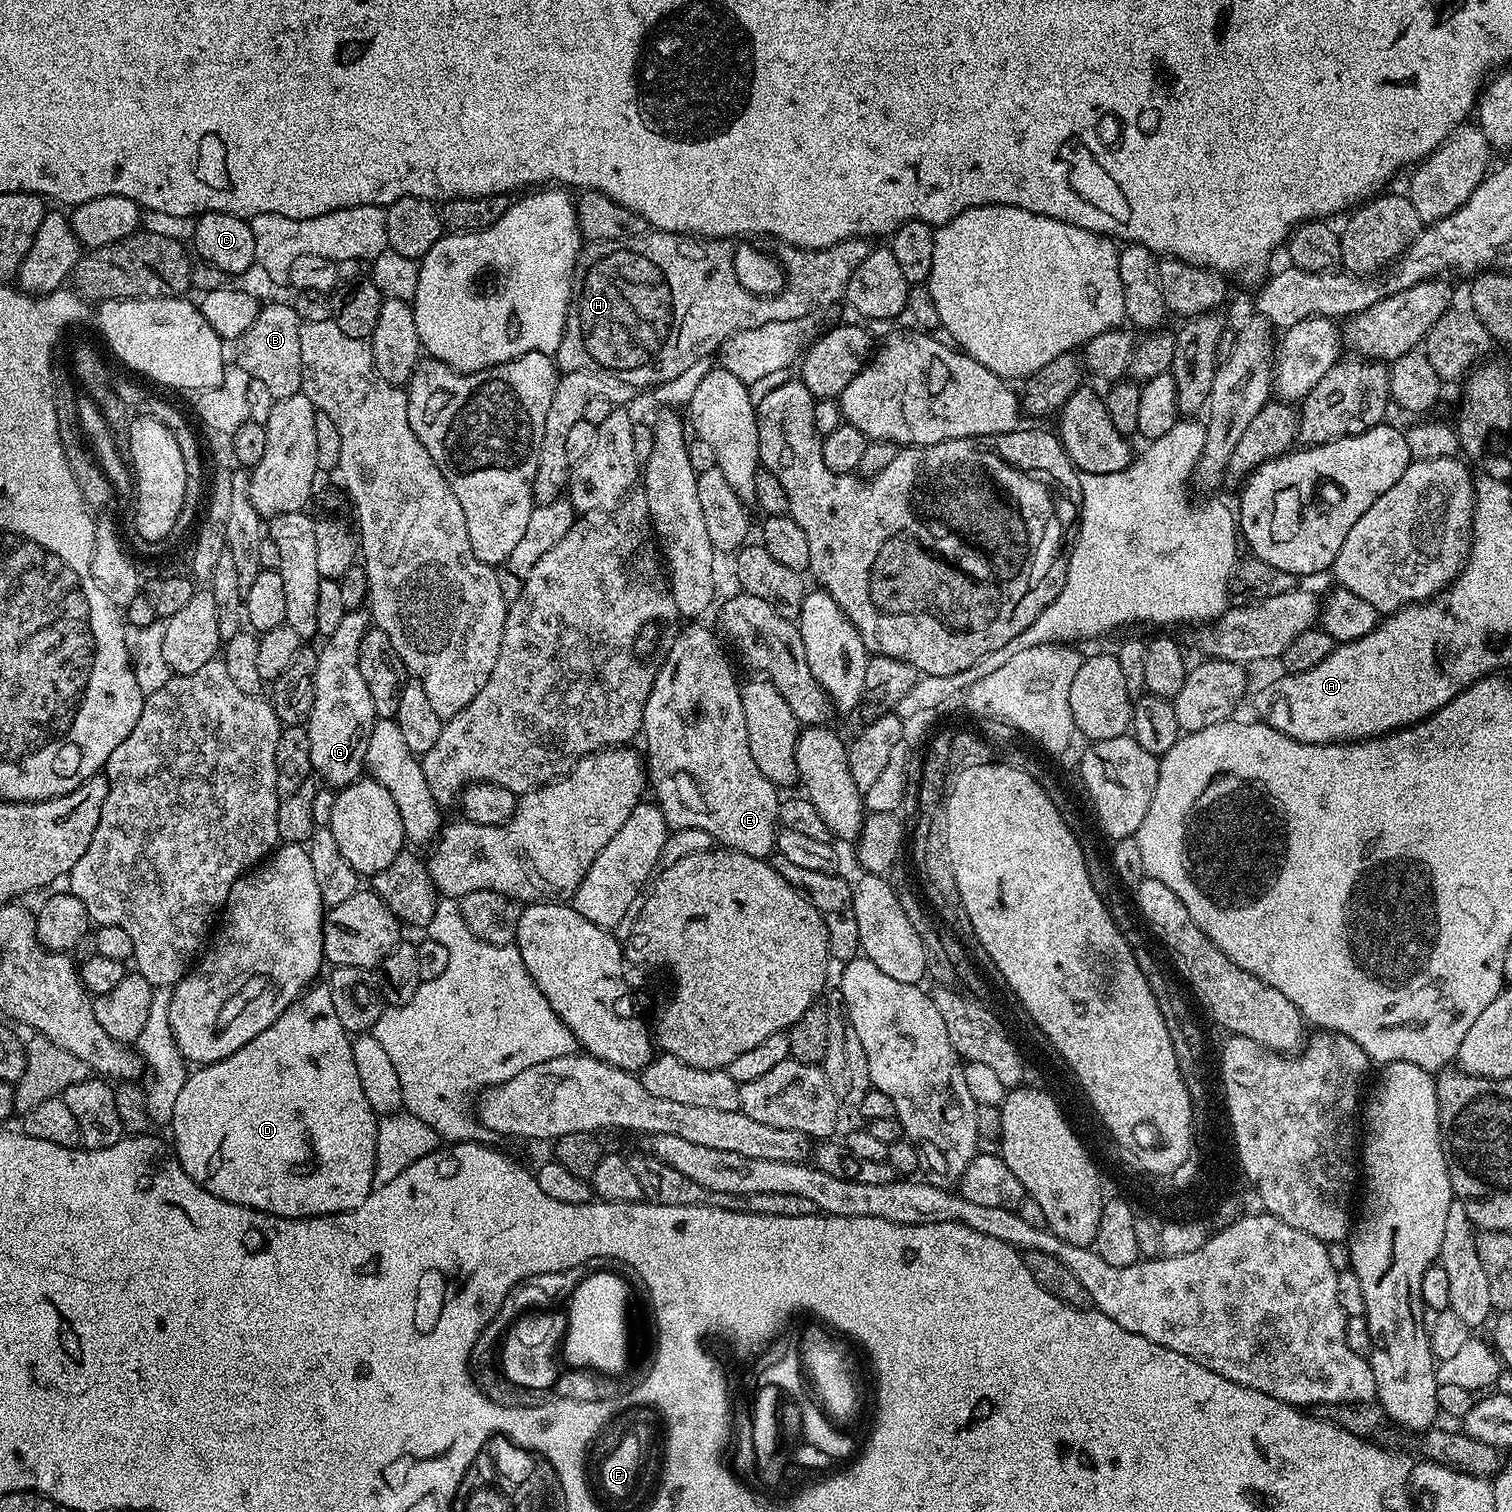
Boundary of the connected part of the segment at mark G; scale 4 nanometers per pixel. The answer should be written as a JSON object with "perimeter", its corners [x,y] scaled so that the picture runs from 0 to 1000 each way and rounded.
{"perimeter":[[[230,403],[228,404],[226,411],[224,411],[224,414],[221,417],[221,419],[218,419],[214,424],[214,427],[211,427],[209,432],[209,445],[208,446],[208,467],[205,470],[202,477],[204,482],[204,487],[205,488],[205,504],[206,505],[206,510],[209,511],[212,517],[214,516],[215,519],[219,520],[220,522],[224,522],[228,521],[229,519],[233,519],[234,517],[239,515],[241,513],[242,506],[241,502],[242,501],[242,493],[245,485],[247,483],[249,477],[250,476],[249,470],[247,470],[247,464],[245,462],[245,456],[242,456],[242,450],[239,449],[239,443],[237,443],[237,430],[239,427],[239,422],[243,419],[245,415],[245,407],[241,403]]]}

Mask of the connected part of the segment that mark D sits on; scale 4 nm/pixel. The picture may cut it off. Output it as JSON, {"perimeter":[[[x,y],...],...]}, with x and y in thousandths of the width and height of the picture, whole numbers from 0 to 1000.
{"perimeter":[[[216,650],[211,651],[199,656],[196,661],[178,680],[173,681],[171,687],[163,689],[160,694],[152,697],[149,701],[125,708],[115,731],[112,744],[114,754],[113,756],[115,757],[116,767],[119,768],[120,774],[126,776],[126,779],[131,785],[153,796],[176,802],[178,804],[188,804],[190,807],[200,807],[205,804],[223,804],[224,802],[231,802],[239,798],[239,795],[242,795],[247,785],[250,739],[245,729],[242,729],[242,724],[239,721],[239,713],[237,713],[237,705],[234,705],[233,688],[226,679],[226,676],[224,676],[224,671],[221,669],[220,654]]]}

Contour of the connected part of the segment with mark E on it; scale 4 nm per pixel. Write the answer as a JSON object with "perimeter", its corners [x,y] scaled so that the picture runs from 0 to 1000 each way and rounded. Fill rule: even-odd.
{"perimeter":[[[463,411],[450,415],[447,424],[437,438],[426,468],[425,489],[429,494],[427,516],[430,524],[434,526],[432,526],[433,531],[436,532],[442,548],[467,549],[474,559],[485,563],[503,567],[511,565],[517,526],[499,505],[499,499],[496,499],[496,491],[493,488],[493,472],[491,472],[489,452],[478,430],[474,427],[473,421]]]}

